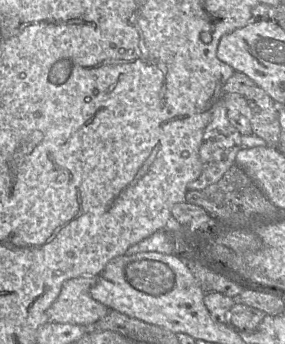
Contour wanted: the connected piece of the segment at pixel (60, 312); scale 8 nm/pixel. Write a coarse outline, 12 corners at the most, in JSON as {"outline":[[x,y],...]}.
{"outline":[[98,276],[66,281],[48,323],[91,326],[109,308],[90,290]]}

